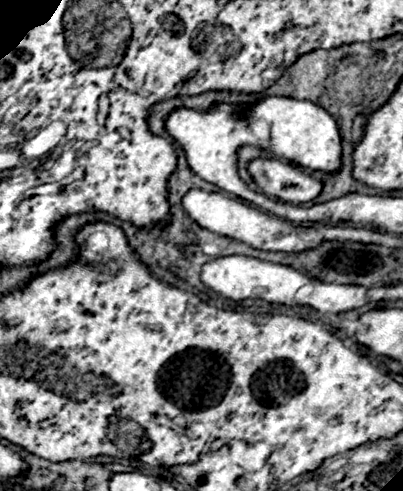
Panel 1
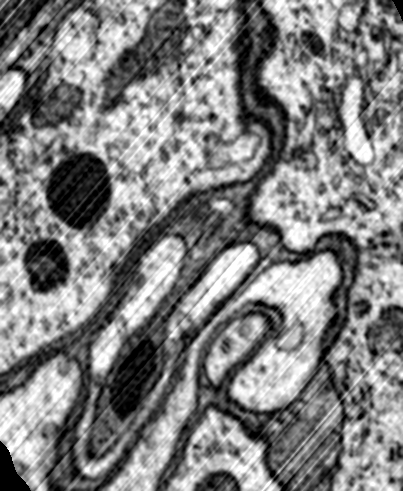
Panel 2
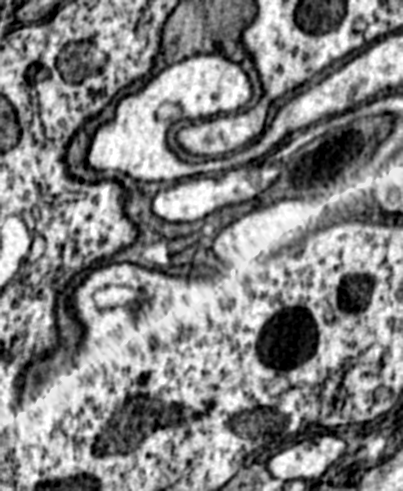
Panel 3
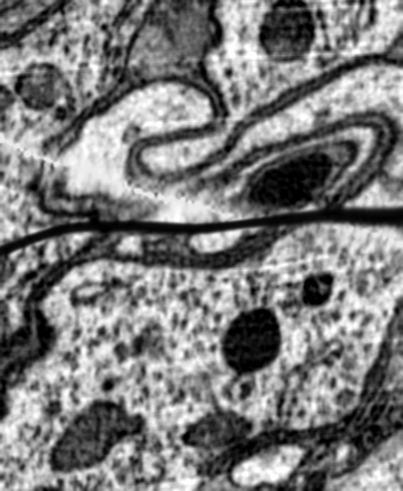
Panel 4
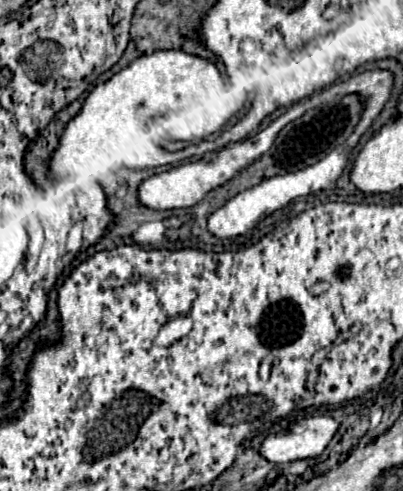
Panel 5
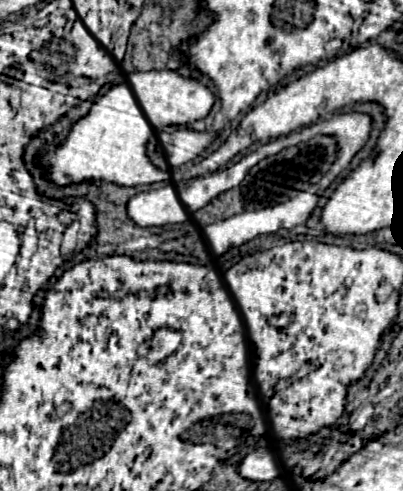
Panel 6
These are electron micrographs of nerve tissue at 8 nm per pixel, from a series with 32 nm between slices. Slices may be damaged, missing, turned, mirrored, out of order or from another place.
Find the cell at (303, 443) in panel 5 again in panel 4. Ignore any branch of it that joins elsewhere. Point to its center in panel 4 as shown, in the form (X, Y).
(275, 465)

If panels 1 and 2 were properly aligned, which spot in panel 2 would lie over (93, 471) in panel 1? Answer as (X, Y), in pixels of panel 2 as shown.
(31, 62)

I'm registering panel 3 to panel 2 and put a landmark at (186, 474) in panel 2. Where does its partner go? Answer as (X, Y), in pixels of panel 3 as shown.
(334, 49)

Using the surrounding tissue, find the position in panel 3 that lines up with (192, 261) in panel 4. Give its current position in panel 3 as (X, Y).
(218, 271)

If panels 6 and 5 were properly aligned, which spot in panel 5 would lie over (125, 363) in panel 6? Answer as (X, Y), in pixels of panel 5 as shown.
(142, 351)

